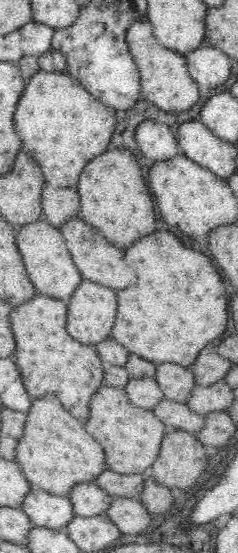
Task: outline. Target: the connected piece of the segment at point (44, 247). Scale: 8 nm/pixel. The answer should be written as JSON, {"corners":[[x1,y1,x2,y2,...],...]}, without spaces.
{"corners":[[46,220,25,224,17,228,16,242,26,272,37,293,68,303,83,277,73,261,61,228]]}

